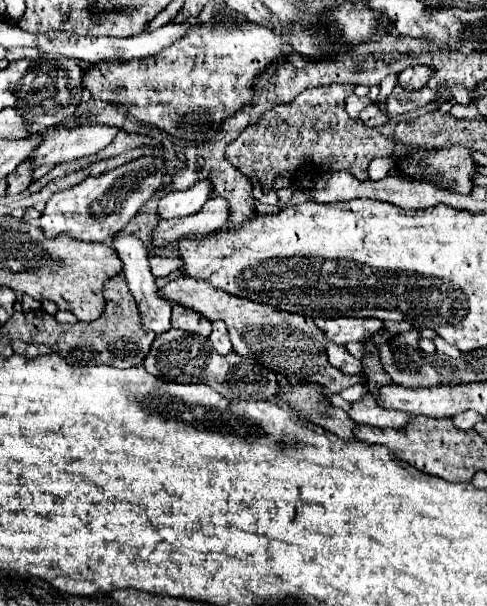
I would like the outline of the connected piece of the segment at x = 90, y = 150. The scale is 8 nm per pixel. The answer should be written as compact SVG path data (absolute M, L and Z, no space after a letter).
M103 124L75 126L75 128L57 128L57 130L55 130L55 128L37 130L37 132L43 134L43 142L39 144L39 148L37 148L37 152L31 156L31 160L35 162L35 166L43 166L43 164L57 166L57 164L71 162L71 160L77 160L77 158L83 158L83 156L93 156L93 154L97 154L99 150L103 150L107 144L111 144L119 130L121 130L121 128L117 128L117 126L103 126Z

